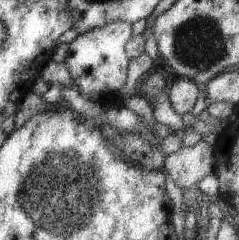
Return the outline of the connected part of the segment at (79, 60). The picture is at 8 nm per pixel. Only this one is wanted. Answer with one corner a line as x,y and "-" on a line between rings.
116,20
102,27
95,27
87,32
79,33
67,48
64,63
69,69
73,86
77,86
81,90
81,96
89,98
91,102
98,102
100,100
99,96
109,97
108,102
100,102
103,109
113,105
123,106
123,100
118,98
121,94
119,90
125,86
127,68
129,68
131,59
126,53
127,42
132,36
131,26
131,22

